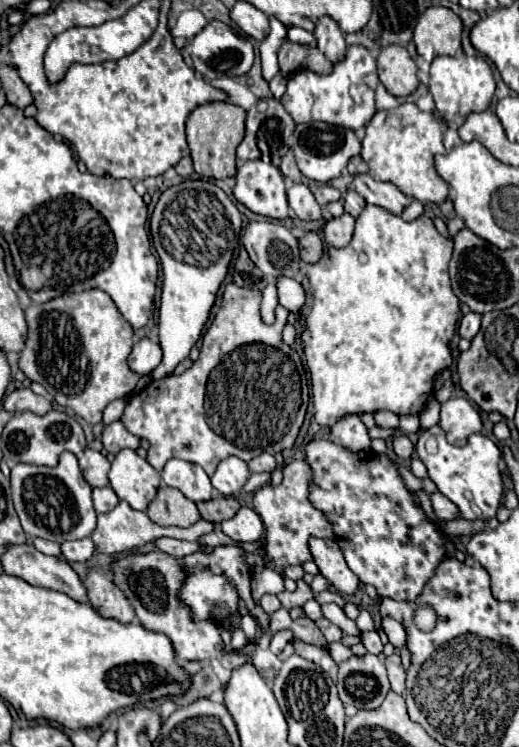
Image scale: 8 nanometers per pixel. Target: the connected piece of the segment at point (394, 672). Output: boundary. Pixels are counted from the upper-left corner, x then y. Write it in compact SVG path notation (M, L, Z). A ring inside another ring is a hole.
M389 655L385 659L385 667L387 667L387 673L389 673L389 683L391 683L391 689L395 693L403 693L405 691L405 669L401 665L401 657L399 655Z

